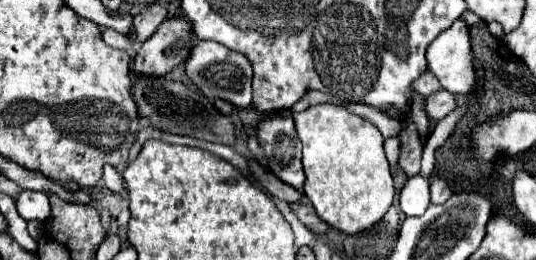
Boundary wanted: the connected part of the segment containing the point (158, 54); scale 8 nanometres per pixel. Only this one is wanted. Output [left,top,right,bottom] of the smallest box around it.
[131,18,195,76]

